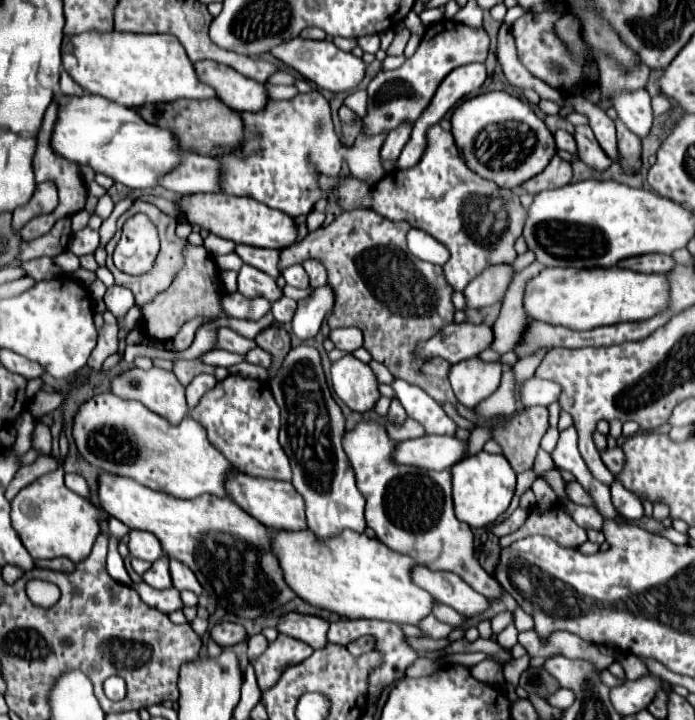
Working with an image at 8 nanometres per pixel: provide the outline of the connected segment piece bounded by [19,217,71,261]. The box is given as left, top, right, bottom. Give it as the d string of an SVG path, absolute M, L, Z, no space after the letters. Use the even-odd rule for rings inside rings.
M59 219L49 233L45 233L39 239L33 239L29 243L21 245L21 261L31 261L35 257L57 257L69 247L69 237L71 237L71 219Z

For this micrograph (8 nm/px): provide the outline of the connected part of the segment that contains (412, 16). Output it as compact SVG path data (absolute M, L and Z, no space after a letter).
M413 11L405 17L405 21L403 21L403 23L405 23L405 27L407 27L411 33L415 33L417 37L423 37L423 33L425 33L425 29L427 29L427 27L423 25L423 21L419 19L419 15L417 15L417 13L413 13Z

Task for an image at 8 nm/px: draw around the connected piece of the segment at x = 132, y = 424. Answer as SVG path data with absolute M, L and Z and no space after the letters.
M101 393L79 405L75 419L73 419L73 439L75 439L75 445L81 453L81 457L85 461L89 461L91 465L95 465L97 469L115 473L121 477L131 477L137 483L141 483L153 491L163 491L163 493L179 497L179 499L195 499L203 493L227 497L225 477L227 477L229 469L233 469L233 467L209 443L205 429L201 425L197 425L197 421L191 421L189 417L185 417L179 425L171 425L163 417L151 413L147 407L143 407L137 401L125 401L113 393Z

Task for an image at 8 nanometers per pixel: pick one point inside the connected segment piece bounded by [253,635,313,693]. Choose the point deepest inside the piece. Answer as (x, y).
(284, 651)

